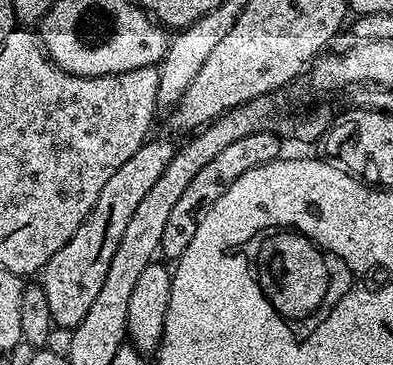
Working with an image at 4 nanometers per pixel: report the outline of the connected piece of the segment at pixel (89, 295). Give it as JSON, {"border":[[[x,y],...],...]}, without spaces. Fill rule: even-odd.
{"border":[[[148,138],[141,149],[137,149],[137,153],[133,153],[133,157],[129,157],[129,161],[125,161],[125,165],[121,165],[121,169],[117,169],[117,173],[113,173],[109,181],[105,181],[101,197],[97,197],[95,207],[87,214],[85,221],[81,221],[77,233],[73,233],[73,237],[69,237],[69,241],[61,245],[61,249],[57,249],[57,253],[53,253],[51,260],[44,265],[41,286],[45,297],[49,297],[49,313],[58,326],[74,329],[85,317],[85,313],[89,313],[101,285],[105,282],[105,273],[109,273],[113,253],[117,253],[117,245],[121,245],[121,237],[125,233],[125,225],[129,225],[129,217],[133,217],[137,205],[141,205],[141,197],[145,197],[145,193],[149,193],[149,189],[157,185],[157,177],[165,173],[165,165],[169,165],[176,150],[176,144],[171,144],[167,139]]]}

